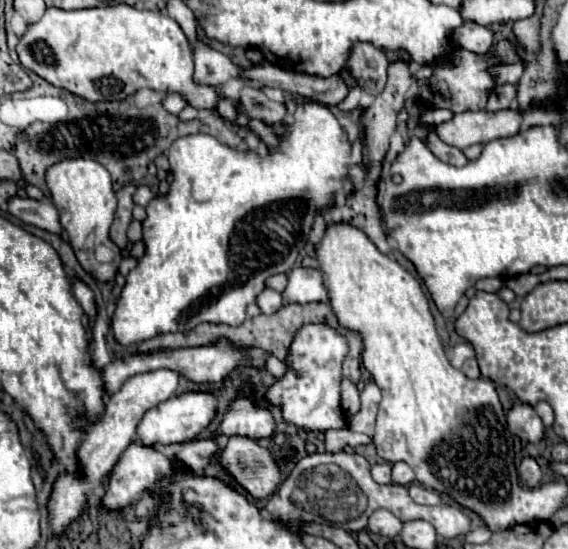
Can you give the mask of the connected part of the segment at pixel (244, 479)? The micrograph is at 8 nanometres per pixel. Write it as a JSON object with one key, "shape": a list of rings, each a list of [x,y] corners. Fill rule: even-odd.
{"shape":[[[230,436],[226,448],[222,448],[218,452],[218,462],[220,462],[222,470],[228,476],[232,476],[234,482],[240,484],[256,500],[262,500],[262,498],[270,496],[282,480],[280,466],[276,462],[276,458],[270,454],[270,450],[260,446],[258,440],[252,440],[252,438],[246,438],[246,436]]]}

